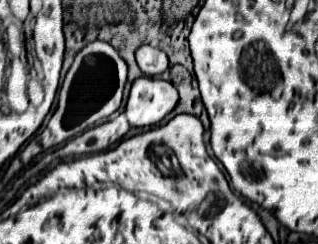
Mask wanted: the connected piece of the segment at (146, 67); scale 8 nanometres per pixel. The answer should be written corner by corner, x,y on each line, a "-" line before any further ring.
142,44
136,50
136,62
140,70
148,76
160,76
164,70
168,70
168,58
160,48

